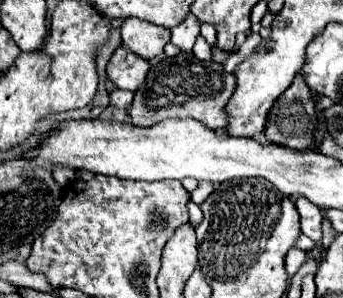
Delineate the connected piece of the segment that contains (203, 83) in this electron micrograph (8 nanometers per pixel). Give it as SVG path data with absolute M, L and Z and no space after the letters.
M185 53L167 57L149 69L147 79L135 91L133 103L129 107L131 123L151 127L163 119L191 117L203 123L207 129L213 129L213 131L223 129L225 127L223 107L233 95L233 85L235 85L235 77L225 73L223 67L215 61L205 63L205 61L199 61L195 55L185 55Z

